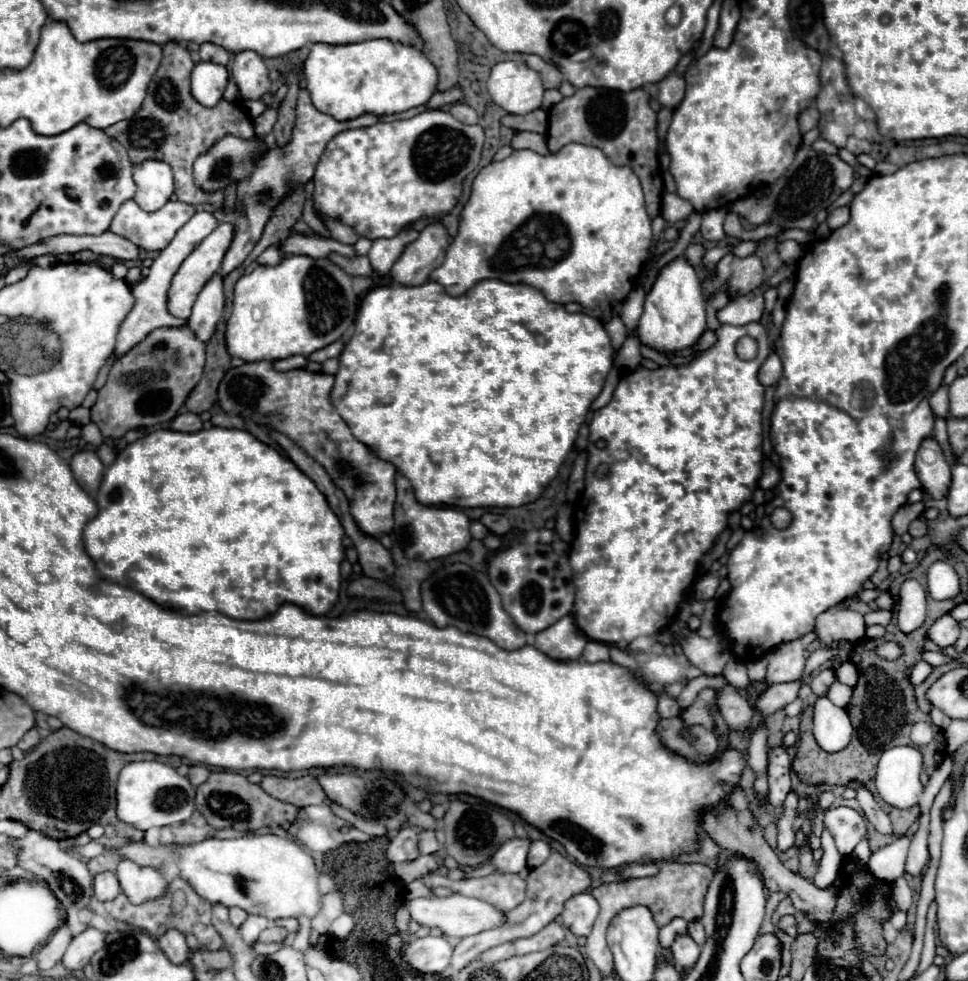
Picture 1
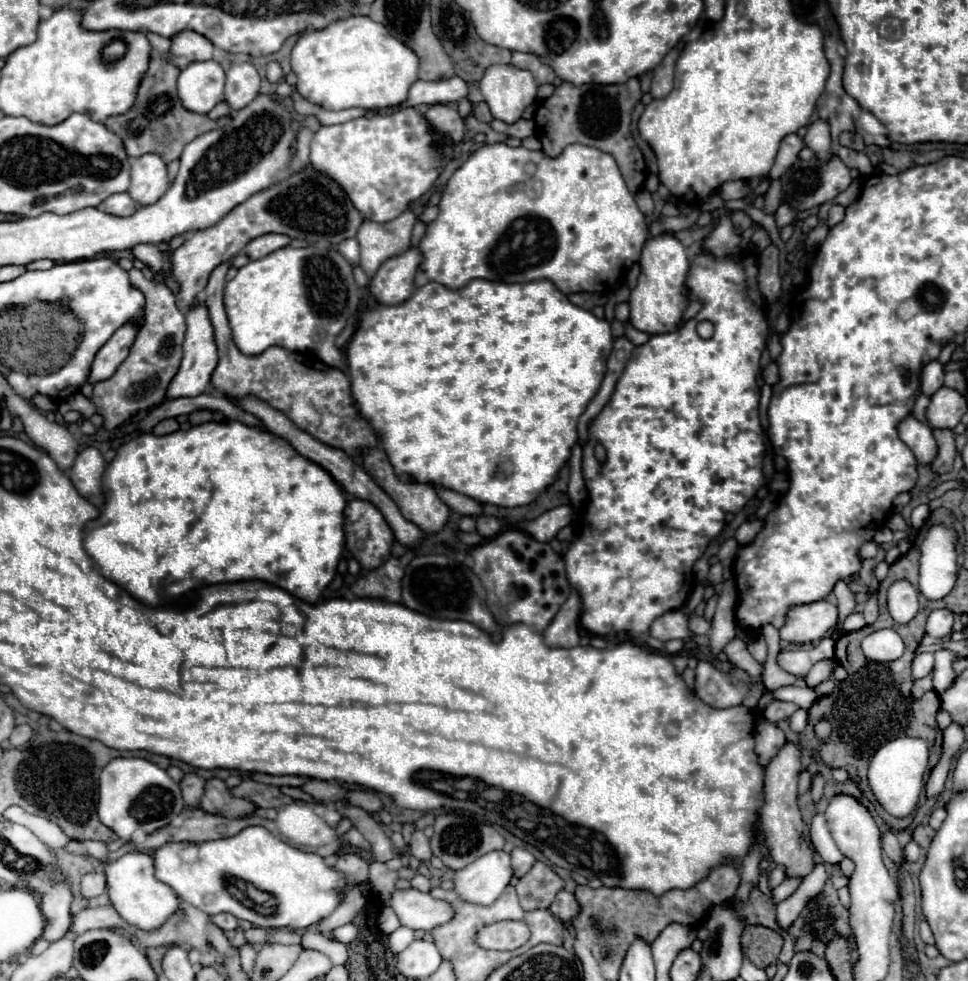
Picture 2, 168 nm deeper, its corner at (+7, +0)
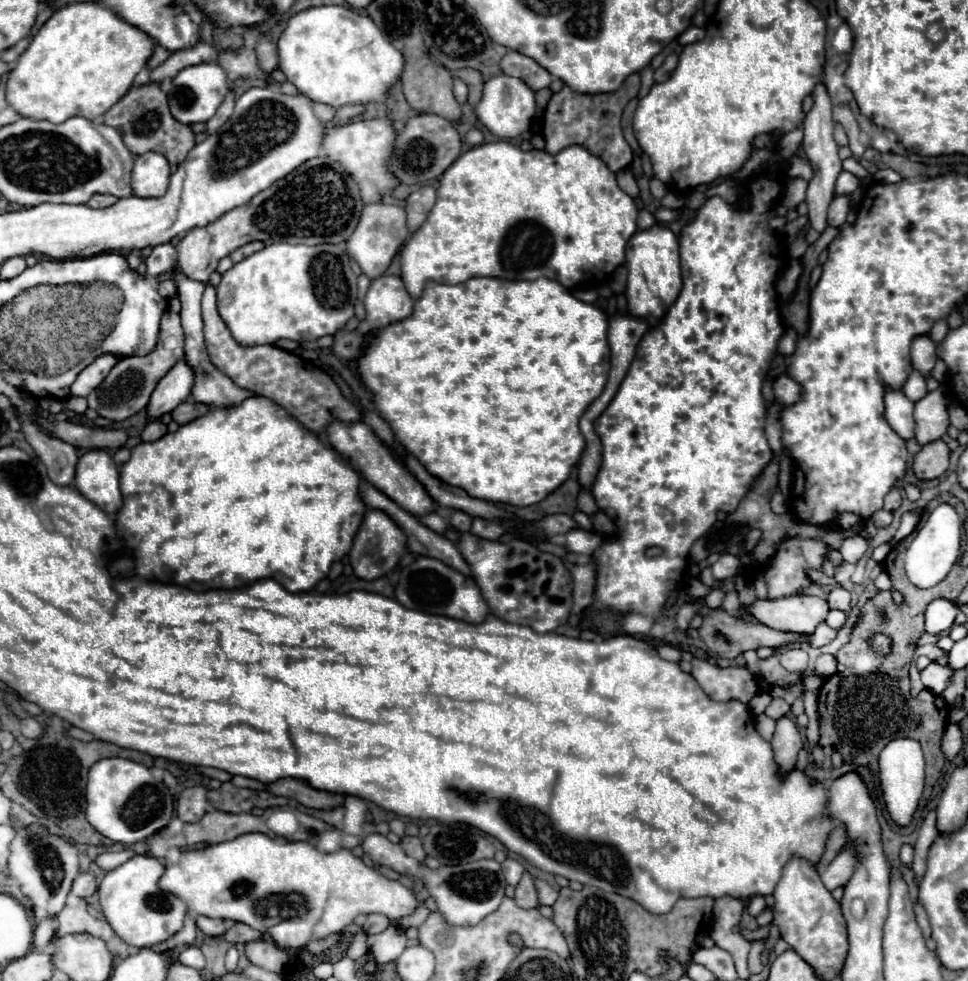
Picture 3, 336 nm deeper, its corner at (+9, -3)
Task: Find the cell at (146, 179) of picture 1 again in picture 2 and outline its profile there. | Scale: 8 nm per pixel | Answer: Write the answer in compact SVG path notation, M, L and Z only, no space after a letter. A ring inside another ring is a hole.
M148 153L134 159L132 183L128 193L138 205L156 203L166 193L168 187L170 187L170 179L168 179L166 163L162 161L162 157Z

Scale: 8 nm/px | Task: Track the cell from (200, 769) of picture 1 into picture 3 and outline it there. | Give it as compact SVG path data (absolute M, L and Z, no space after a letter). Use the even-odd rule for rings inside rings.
M192 786L192 788L184 788L180 792L178 798L178 818L182 822L198 822L208 808L208 800L206 800L206 788L202 786Z

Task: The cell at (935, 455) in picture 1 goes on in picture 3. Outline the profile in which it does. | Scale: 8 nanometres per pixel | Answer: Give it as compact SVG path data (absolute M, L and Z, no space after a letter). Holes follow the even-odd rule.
M886 390L884 402L886 402L886 420L890 428L904 440L914 438L914 428L916 428L914 404L904 396L904 392L894 392L894 390Z

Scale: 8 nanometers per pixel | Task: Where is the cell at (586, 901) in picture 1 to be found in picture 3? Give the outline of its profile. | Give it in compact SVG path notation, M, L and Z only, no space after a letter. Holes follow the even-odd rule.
M536 880L536 890L542 906L552 906L558 900L558 892L552 886L548 886L544 880Z

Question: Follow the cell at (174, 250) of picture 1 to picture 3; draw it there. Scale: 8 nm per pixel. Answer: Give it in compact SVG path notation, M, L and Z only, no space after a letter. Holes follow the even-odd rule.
M100 354L90 366L86 366L78 374L76 382L70 388L72 394L74 396L88 396L88 392L92 392L104 380L104 376L112 370L112 366L116 362L118 362L118 356L114 356L114 354Z

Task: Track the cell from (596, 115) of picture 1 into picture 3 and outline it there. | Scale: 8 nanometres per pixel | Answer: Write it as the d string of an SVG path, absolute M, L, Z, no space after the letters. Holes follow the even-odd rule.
M632 74L624 80L624 84L616 92L580 94L564 86L560 92L552 94L544 112L544 126L542 126L546 152L556 154L570 144L580 144L586 146L594 156L600 156L608 164L608 168L612 168L612 172L620 172L628 168L634 154L622 136L620 116L628 100L638 96L638 90L640 90L640 76Z

